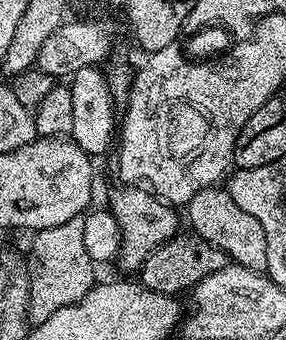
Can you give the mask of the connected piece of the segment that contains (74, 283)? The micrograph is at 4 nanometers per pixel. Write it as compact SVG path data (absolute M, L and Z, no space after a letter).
M84 218L63 221L51 229L43 229L32 236L33 248L27 251L29 268L29 313L28 318L34 324L47 321L51 313L59 313L72 303L78 303L95 285L93 279L94 256L87 253L83 241Z

